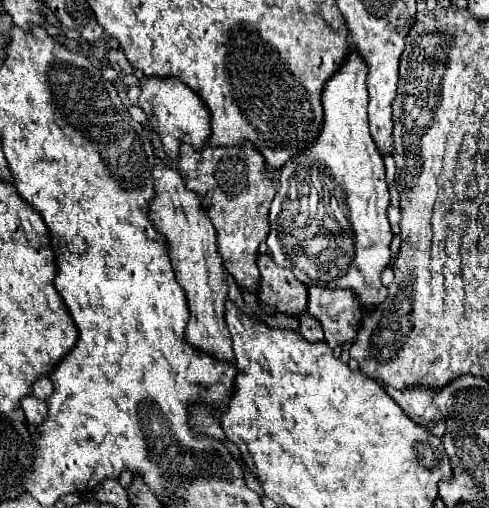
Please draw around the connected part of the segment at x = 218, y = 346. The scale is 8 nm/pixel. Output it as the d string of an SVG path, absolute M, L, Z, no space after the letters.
M158 163L152 171L156 199L150 205L150 219L154 221L156 229L162 231L170 245L170 259L176 273L176 281L186 291L188 307L190 307L190 321L186 327L186 341L194 347L224 359L234 361L232 353L232 339L224 323L224 305L228 295L228 283L224 273L224 259L218 251L216 231L210 219L204 215L200 199L196 193L188 191L182 183L182 177L176 169L170 169Z

